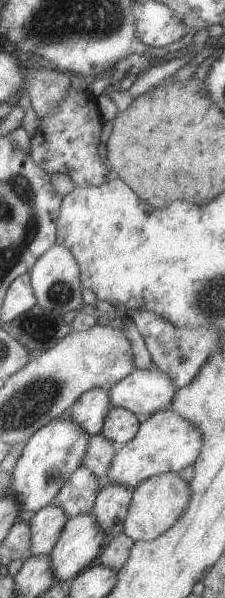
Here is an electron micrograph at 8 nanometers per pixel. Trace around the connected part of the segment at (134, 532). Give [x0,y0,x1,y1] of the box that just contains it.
[126,473,193,543]

